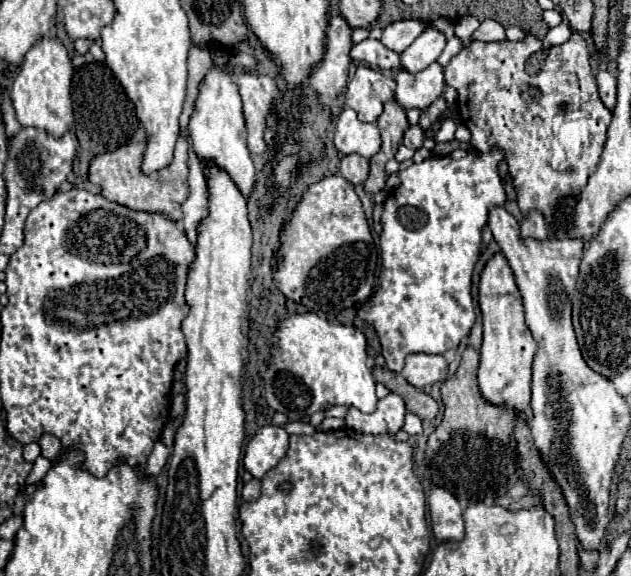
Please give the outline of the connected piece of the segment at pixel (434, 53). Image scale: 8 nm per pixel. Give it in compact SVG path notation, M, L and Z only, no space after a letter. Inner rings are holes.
M435 28L425 30L423 34L419 34L415 38L415 42L409 48L405 48L401 52L401 68L407 70L407 72L425 70L443 52L445 42L447 40L439 30L435 30Z

